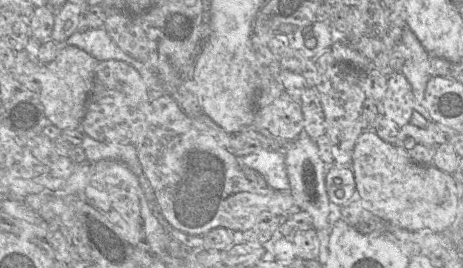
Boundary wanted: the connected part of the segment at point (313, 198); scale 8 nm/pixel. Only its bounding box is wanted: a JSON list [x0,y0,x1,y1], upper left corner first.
[285,134,329,231]

